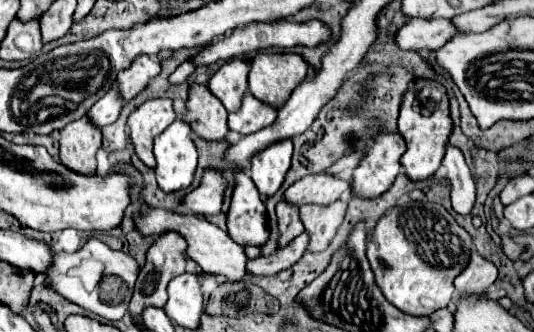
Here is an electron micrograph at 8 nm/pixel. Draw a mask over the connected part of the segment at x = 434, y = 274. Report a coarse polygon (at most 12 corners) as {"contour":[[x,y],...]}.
{"contour":[[426,200],[376,224],[368,260],[390,304],[430,316],[454,296],[470,234]]}

